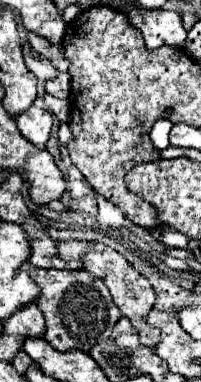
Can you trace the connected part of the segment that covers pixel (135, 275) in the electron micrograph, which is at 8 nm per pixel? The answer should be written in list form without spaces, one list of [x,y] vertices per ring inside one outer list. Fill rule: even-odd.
[[[77,240],[57,242],[57,248],[59,248],[59,256],[63,260],[81,260],[85,264],[85,270],[89,270],[93,276],[101,278],[105,282],[105,286],[109,288],[113,302],[121,310],[121,314],[131,320],[133,328],[137,328],[139,332],[143,332],[143,336],[147,336],[147,316],[155,304],[153,288],[119,252],[115,252],[113,248],[99,244],[99,242],[77,242]]]

